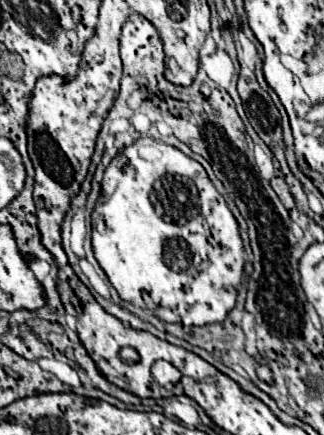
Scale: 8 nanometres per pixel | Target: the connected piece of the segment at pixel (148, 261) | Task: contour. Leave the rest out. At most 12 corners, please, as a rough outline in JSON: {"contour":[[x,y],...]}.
{"contour":[[144,136],[92,246],[120,298],[222,322],[246,254],[206,170]]}

